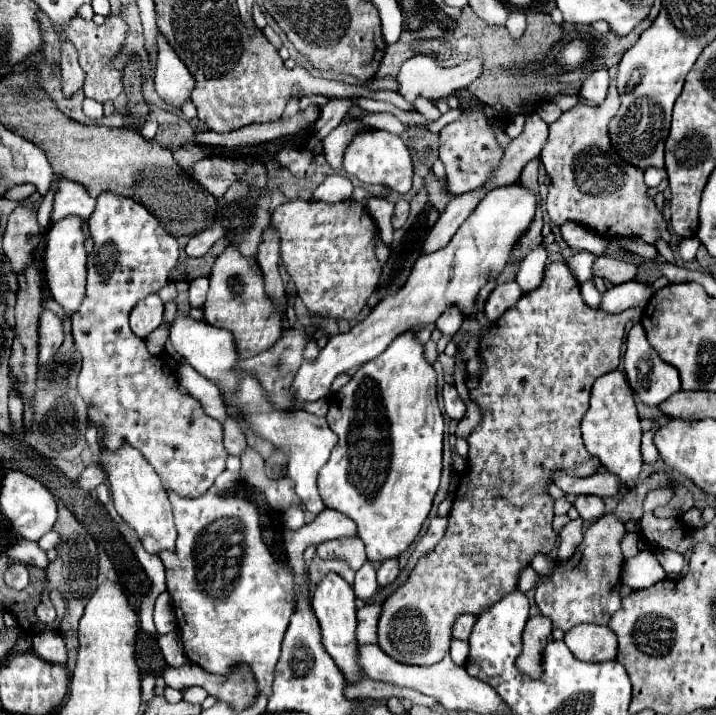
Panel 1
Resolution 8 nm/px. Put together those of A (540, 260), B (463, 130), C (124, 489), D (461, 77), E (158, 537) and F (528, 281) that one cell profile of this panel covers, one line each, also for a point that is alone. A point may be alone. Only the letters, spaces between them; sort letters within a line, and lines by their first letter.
A F
B
C E
D

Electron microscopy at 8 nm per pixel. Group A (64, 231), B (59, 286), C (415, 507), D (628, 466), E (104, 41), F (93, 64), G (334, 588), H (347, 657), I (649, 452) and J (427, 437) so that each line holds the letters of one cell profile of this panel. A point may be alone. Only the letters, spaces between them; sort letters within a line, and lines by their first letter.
A B
C J
D
E F
G H
I

